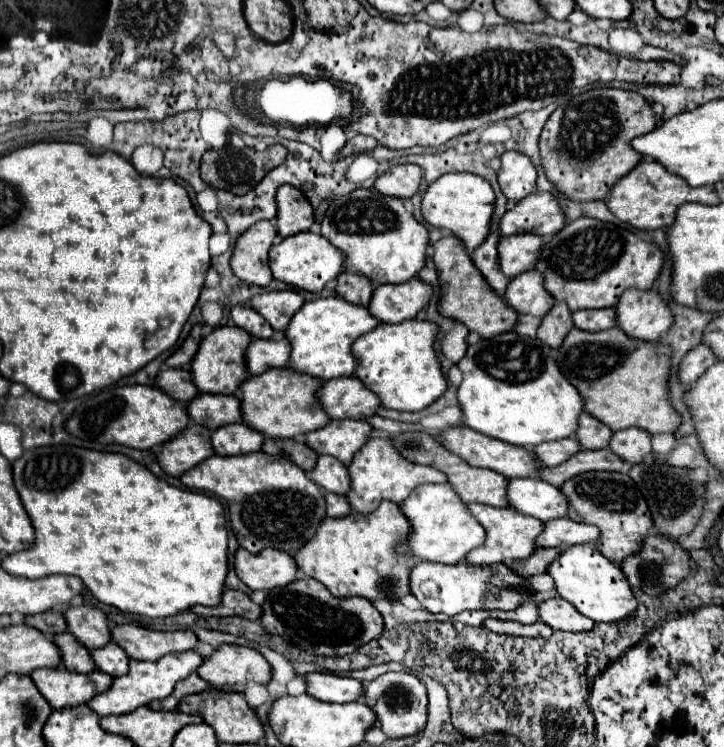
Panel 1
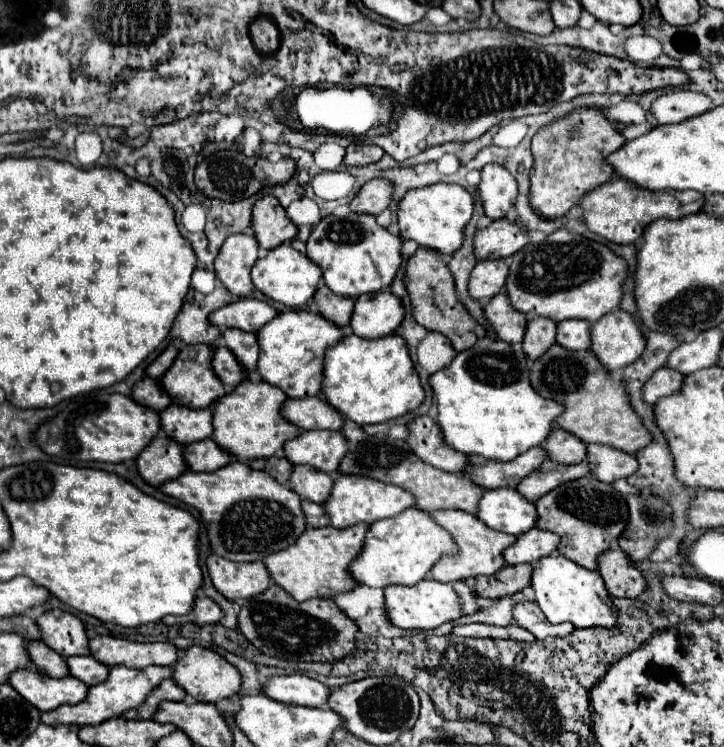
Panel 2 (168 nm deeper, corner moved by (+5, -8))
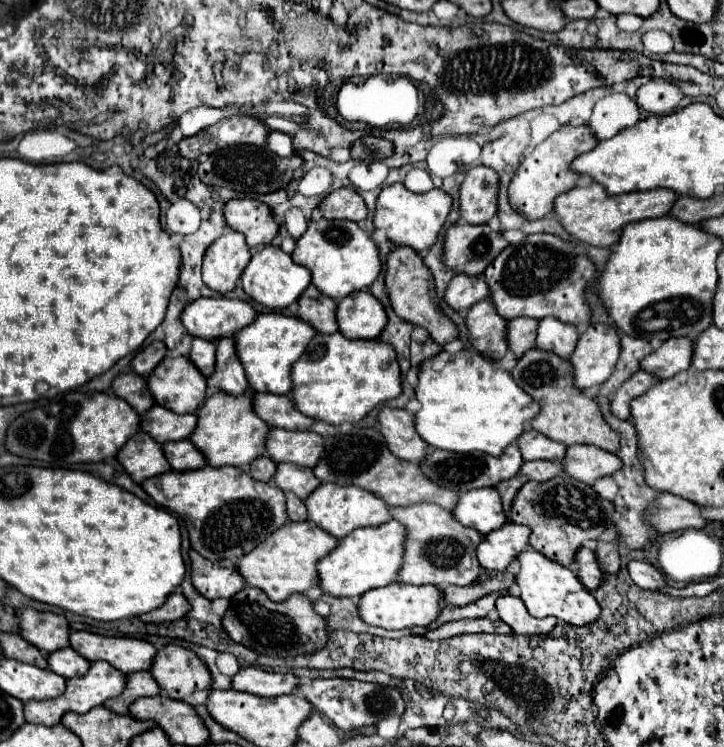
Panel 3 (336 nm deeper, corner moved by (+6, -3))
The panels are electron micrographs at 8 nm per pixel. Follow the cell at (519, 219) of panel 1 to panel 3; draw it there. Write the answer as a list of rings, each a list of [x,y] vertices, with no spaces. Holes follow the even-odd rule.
[[[459,223],[445,233],[445,263],[467,275],[479,275],[509,245],[501,231],[493,231],[487,223]]]

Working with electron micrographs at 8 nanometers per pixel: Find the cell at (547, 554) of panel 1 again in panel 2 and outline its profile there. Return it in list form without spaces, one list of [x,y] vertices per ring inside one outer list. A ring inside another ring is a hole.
[[[530,564],[504,566],[490,578],[486,576],[476,578],[472,592],[476,592],[476,596],[480,598],[502,598],[508,594],[516,594],[530,586],[530,572],[532,572]]]

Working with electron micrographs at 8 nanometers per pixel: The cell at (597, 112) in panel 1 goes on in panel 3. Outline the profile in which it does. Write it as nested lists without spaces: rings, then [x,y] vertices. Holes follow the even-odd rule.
[[[563,125],[559,131],[549,135],[543,143],[539,143],[531,155],[527,155],[515,177],[511,179],[511,189],[509,189],[509,203],[515,211],[525,215],[527,219],[541,219],[553,211],[555,197],[561,195],[563,191],[569,191],[577,187],[581,175],[577,171],[571,171],[571,159],[579,157],[585,151],[591,151],[599,141],[591,133],[589,125]]]

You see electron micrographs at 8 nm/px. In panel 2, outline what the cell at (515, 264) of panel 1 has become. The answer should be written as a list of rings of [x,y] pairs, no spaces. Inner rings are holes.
[[[480,260],[470,272],[468,294],[484,304],[504,288],[506,276],[508,276],[506,260]]]

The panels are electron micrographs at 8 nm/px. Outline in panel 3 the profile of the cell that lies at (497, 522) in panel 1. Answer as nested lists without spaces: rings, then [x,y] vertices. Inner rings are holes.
[[[419,503],[413,507],[395,507],[391,509],[393,519],[399,519],[409,529],[407,537],[407,555],[403,561],[403,567],[399,571],[401,583],[411,585],[469,585],[477,581],[483,567],[477,561],[475,547],[485,539],[483,533],[479,533],[473,527],[463,527],[453,511],[443,509],[435,503]]]

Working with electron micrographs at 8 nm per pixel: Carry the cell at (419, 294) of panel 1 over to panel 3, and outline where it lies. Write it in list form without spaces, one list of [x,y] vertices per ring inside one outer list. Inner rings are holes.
[[[355,291],[355,295],[347,295],[347,299],[339,303],[337,321],[339,321],[339,331],[343,335],[359,339],[377,339],[387,325],[387,313],[375,295],[371,295],[369,291]]]

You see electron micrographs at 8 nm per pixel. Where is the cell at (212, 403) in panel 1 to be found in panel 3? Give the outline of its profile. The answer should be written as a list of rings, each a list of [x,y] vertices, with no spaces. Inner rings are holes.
[[[161,405],[151,407],[143,419],[141,429],[151,433],[151,437],[155,437],[159,443],[189,439],[197,427],[197,415],[179,415]]]

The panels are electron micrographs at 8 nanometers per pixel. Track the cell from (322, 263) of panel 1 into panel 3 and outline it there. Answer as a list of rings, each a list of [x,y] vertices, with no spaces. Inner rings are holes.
[[[267,245],[263,251],[253,255],[249,265],[245,267],[241,275],[241,285],[249,297],[253,297],[257,303],[267,305],[271,309],[285,309],[293,301],[299,299],[299,295],[309,287],[311,283],[311,271],[307,267],[297,265],[289,253],[285,253],[281,247]]]

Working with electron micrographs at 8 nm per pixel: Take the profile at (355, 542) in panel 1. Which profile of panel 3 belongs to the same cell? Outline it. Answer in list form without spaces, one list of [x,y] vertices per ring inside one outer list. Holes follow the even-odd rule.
[[[289,521],[287,527],[275,531],[275,535],[271,535],[271,539],[263,543],[263,547],[255,547],[255,551],[243,555],[243,559],[239,559],[237,565],[247,585],[267,591],[267,595],[275,601],[285,601],[293,593],[303,593],[319,585],[319,575],[315,567],[319,559],[329,555],[337,545],[339,539],[335,539],[331,533],[323,531],[321,527],[315,527],[315,523],[311,521],[303,521],[303,523]]]

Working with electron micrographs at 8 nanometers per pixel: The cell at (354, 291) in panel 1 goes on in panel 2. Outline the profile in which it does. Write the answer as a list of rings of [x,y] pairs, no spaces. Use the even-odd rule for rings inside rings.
[[[320,284],[320,288],[314,294],[314,300],[318,304],[320,316],[324,316],[326,320],[332,320],[332,324],[342,326],[342,328],[350,324],[350,314],[354,308],[354,302],[350,298],[334,296],[332,292],[328,292],[324,284]]]

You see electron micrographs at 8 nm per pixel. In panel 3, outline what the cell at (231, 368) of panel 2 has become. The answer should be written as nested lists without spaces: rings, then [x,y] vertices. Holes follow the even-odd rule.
[[[197,337],[193,339],[189,359],[199,367],[199,371],[203,371],[205,377],[211,377],[215,371],[215,351],[217,351],[217,347],[213,341],[197,339]]]

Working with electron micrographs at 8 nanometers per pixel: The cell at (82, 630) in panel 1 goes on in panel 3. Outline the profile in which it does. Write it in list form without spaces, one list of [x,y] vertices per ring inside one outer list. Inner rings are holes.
[[[31,607],[17,609],[17,617],[21,623],[23,639],[35,643],[43,653],[53,653],[69,645],[69,623],[63,615],[55,615],[49,611],[35,611]]]

